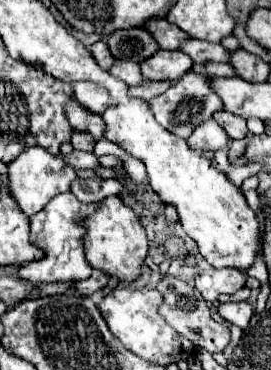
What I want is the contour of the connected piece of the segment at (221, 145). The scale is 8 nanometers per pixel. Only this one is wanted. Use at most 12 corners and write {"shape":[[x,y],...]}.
{"shape":[[214,119],[188,137],[188,145],[202,153],[220,151],[230,137]]}

